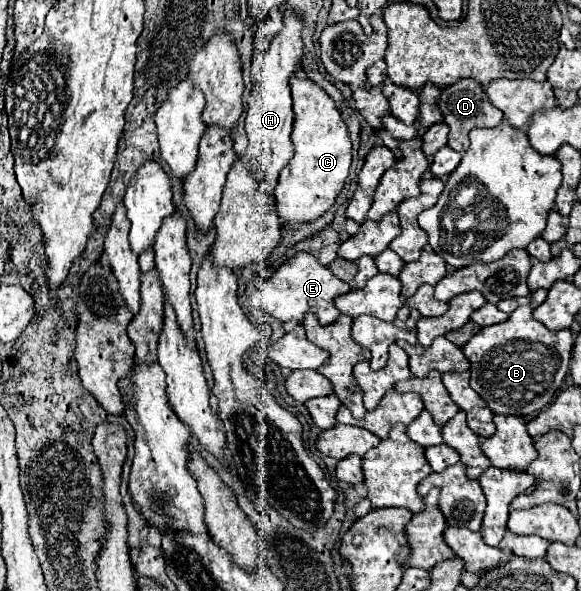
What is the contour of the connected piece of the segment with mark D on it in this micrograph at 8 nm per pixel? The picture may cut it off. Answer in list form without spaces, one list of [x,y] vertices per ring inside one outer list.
[[[462,79],[450,87],[444,87],[442,89],[442,95],[440,95],[440,105],[442,109],[442,115],[444,115],[444,121],[446,125],[450,127],[450,133],[448,133],[448,145],[458,151],[458,153],[464,153],[468,149],[468,133],[476,127],[494,127],[494,125],[500,125],[504,115],[500,109],[496,109],[480,83],[476,81],[470,81],[470,79]]]

